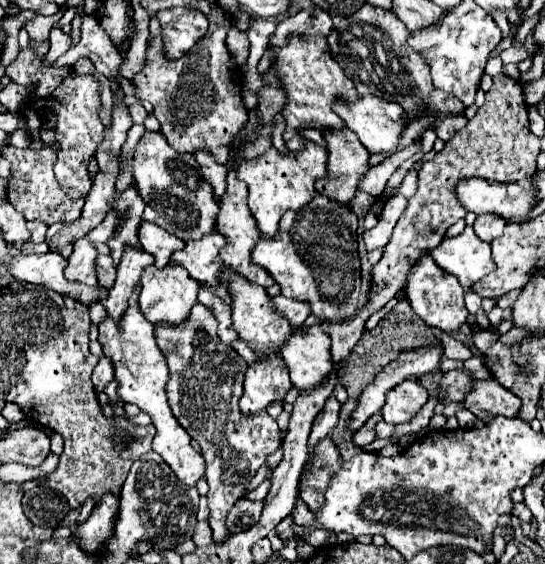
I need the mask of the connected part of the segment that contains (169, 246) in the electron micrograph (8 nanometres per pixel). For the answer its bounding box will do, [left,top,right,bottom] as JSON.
[138,222,184,268]

